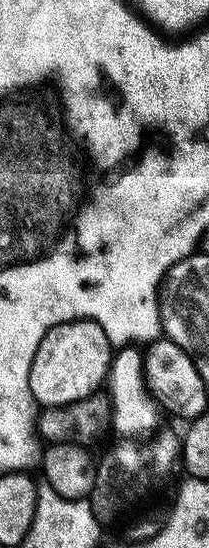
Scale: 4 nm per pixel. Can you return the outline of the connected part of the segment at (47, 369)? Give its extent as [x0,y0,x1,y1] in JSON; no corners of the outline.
[29,320,112,408]

